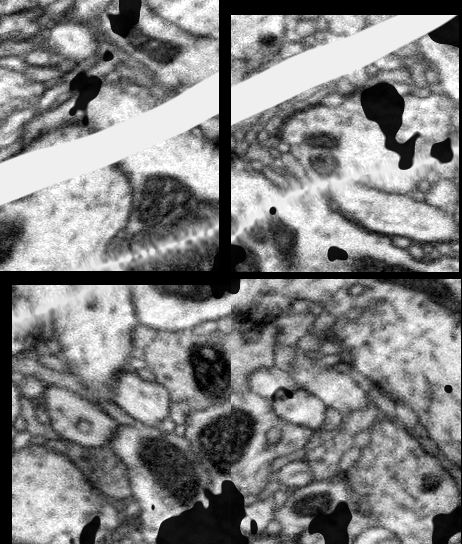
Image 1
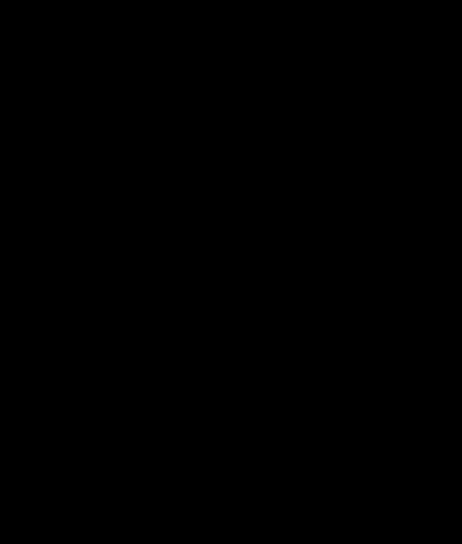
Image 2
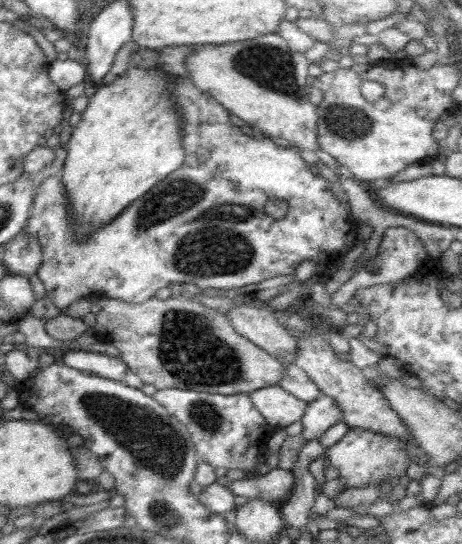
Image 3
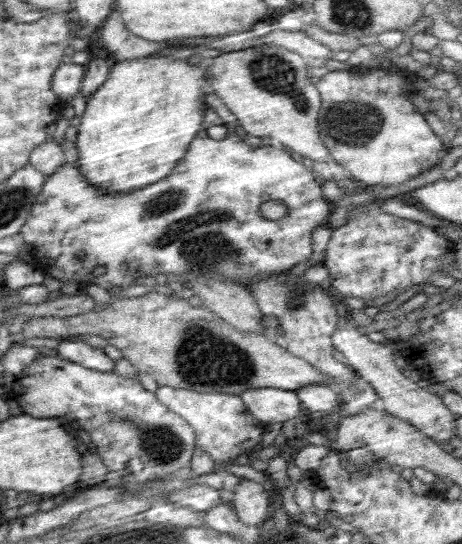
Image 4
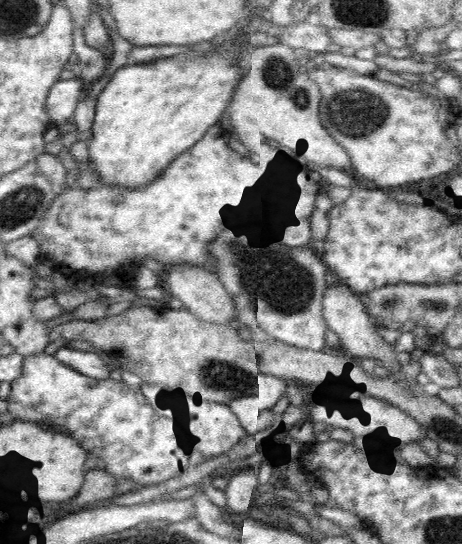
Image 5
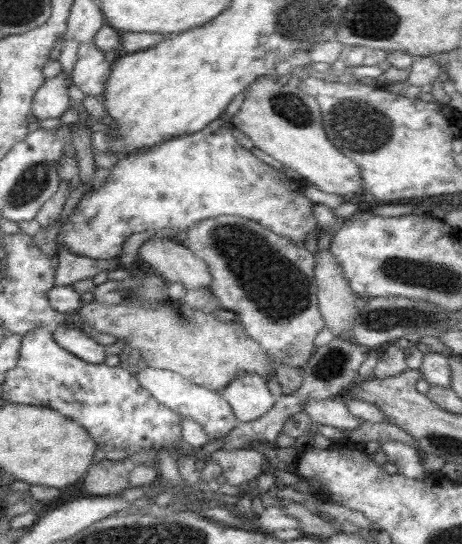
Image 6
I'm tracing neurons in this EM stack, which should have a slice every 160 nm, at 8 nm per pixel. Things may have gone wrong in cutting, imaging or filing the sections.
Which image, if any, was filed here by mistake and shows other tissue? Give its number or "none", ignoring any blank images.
none

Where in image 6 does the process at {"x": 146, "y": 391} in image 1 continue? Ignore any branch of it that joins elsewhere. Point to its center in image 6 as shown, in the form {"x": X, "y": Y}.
{"x": 73, "y": 341}

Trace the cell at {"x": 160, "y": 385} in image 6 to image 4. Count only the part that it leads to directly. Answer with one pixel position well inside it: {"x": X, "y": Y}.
{"x": 221, "y": 426}

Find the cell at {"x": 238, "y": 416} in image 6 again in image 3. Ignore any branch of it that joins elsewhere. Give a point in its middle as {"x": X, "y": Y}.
{"x": 279, "y": 410}

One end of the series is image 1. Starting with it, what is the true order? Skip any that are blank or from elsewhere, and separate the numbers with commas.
1, 3, 4, 5, 6

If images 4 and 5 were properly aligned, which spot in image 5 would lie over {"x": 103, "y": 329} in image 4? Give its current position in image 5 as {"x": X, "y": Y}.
{"x": 102, "y": 340}

